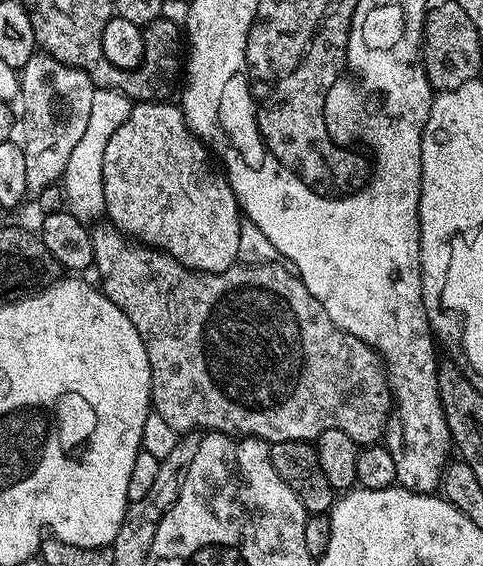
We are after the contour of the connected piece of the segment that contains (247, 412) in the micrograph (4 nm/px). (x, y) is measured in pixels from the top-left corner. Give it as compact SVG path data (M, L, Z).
M108 226L101 236L98 236L98 247L94 261L95 271L100 271L99 287L104 296L110 298L134 322L134 330L142 338L146 346L146 354L150 362L150 374L152 375L152 408L164 419L168 428L173 428L176 434L187 434L197 429L202 422L208 422L214 430L235 430L240 434L253 434L260 438L278 440L307 440L315 441L326 430L346 430L350 438L361 446L377 443L383 437L384 430L388 426L388 414L390 411L390 393L386 383L386 373L380 356L362 338L354 338L346 330L334 326L330 314L306 290L291 267L279 264L241 264L226 269L224 272L194 272L184 264L180 264L174 257L157 252L147 246L137 246L129 242L123 232L116 231Z

